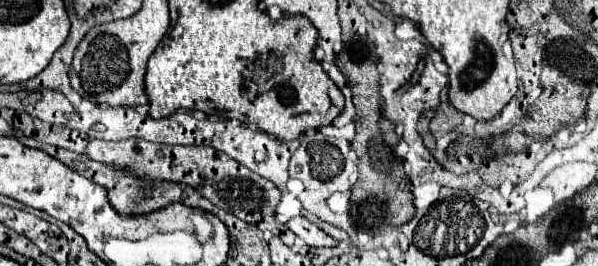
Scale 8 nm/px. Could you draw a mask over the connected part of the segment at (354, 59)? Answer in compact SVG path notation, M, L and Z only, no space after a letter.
M355 36L343 44L343 50L335 60L341 74L347 78L347 84L353 92L353 104L357 110L355 128L357 136L351 144L355 154L359 156L359 180L351 190L351 222L357 230L379 234L387 226L401 226L409 222L415 214L411 184L403 172L403 162L395 154L395 146L399 136L395 134L395 124L383 120L383 98L379 94L379 72L377 72L377 54L375 44L367 38Z

